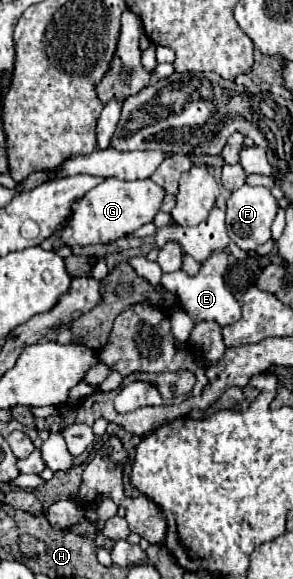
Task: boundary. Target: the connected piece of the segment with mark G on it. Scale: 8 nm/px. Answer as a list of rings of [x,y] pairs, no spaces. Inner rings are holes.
[[[109,177],[105,179],[101,185],[97,185],[95,189],[91,189],[81,201],[77,201],[73,205],[73,213],[71,219],[67,223],[67,227],[45,239],[41,243],[43,249],[55,249],[61,245],[91,245],[91,243],[107,243],[107,241],[115,241],[135,229],[139,229],[145,223],[151,223],[153,217],[157,215],[157,211],[161,209],[161,201],[165,197],[165,189],[159,187],[157,183],[153,183],[151,179],[143,179],[143,181],[123,181],[123,179],[115,179]]]

